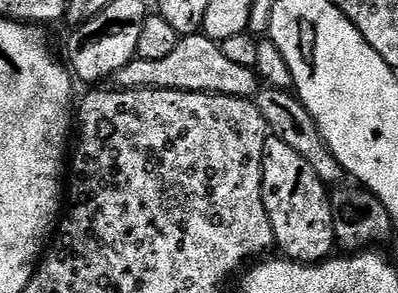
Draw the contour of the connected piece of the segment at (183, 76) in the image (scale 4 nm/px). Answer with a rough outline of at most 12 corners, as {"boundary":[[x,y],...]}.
{"boundary":[[205,33],[159,61],[133,59],[118,88],[257,97],[257,71]]}

